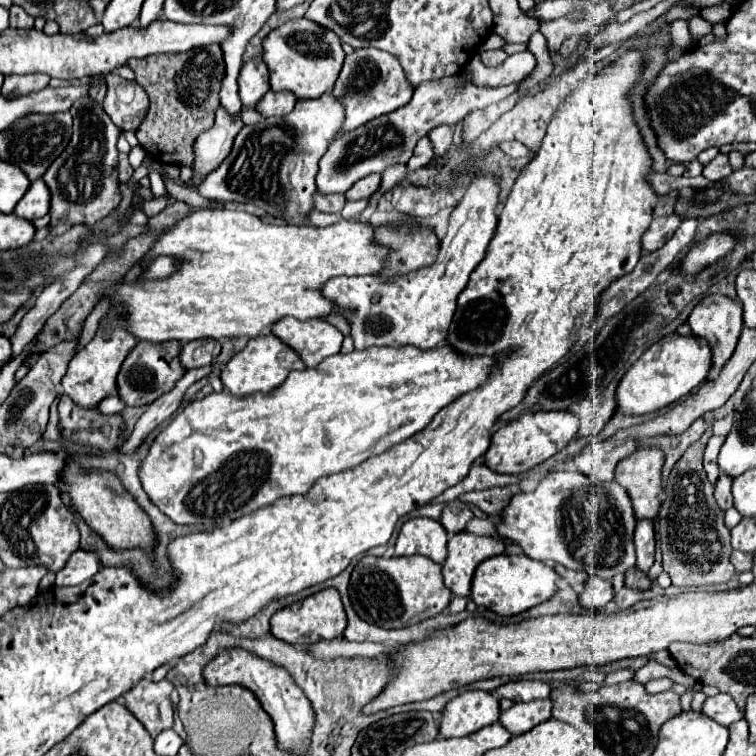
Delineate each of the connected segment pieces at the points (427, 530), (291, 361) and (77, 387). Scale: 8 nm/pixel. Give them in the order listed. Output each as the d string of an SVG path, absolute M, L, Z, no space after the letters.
M411 518L401 526L397 544L397 556L421 554L433 562L443 562L447 556L447 532L439 520L433 518Z
M265 334L265 336L255 336L253 340L249 340L249 344L221 368L221 382L235 396L271 392L285 382L285 378L289 376L291 370L303 370L303 368L305 368L305 364L287 344L283 344L273 334Z
M125 322L123 324L117 324L113 326L113 334L111 334L111 340L103 340L103 336L95 336L79 354L73 356L73 360L69 362L69 368L67 368L67 374L63 376L63 390L67 396L73 398L73 402L77 402L79 406L83 408L95 408L103 398L111 396L117 392L117 386L115 386L115 376L125 360L125 356L129 354L129 350L137 344L137 340L127 334L123 330Z

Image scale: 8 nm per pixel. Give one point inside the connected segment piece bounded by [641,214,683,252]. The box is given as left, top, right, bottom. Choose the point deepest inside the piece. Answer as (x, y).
(661, 229)

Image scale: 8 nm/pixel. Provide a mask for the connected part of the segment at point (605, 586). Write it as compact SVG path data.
M593 576L585 582L585 590L579 596L579 602L587 610L597 610L603 608L607 602L613 600L613 586L611 580L603 580L599 576Z

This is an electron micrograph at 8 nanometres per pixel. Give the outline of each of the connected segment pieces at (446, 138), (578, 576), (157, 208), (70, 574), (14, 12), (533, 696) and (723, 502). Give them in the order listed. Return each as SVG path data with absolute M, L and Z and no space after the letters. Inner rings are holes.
M443 124L443 126L437 126L435 130L429 132L429 138L431 138L433 146L435 146L437 156L443 156L449 150L449 146L453 144L453 130L455 130L453 126Z
M557 566L557 572L559 572L563 578L567 578L577 592L583 590L583 582L585 582L585 578L587 578L585 572L573 572L573 570L567 570L567 568L563 568L563 566Z
M153 198L153 200L145 200L143 202L143 210L147 212L147 216L155 216L155 214L159 214L165 206L167 206L167 198Z
M77 550L67 560L65 568L57 572L55 586L77 586L85 580L89 580L99 570L99 558L95 552L83 552Z
M11 6L9 14L11 14L11 28L17 28L17 30L31 30L33 28L35 18L29 16L21 6Z
M521 680L521 682L509 682L497 688L497 694L501 698L509 698L513 702L531 702L547 698L551 692L547 682L541 680Z
M721 474L717 484L715 484L715 500L721 510L727 510L733 506L733 496L731 496L731 476Z

